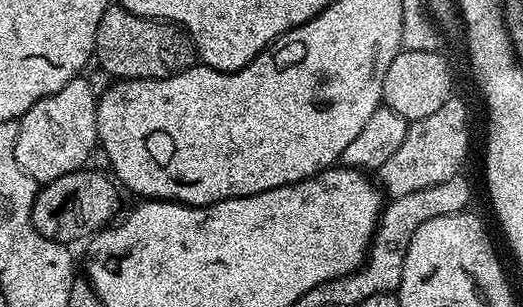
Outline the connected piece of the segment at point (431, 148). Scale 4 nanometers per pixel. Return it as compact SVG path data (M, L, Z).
M458 97L447 99L445 105L437 109L437 113L429 113L429 117L416 119L408 126L397 153L393 153L393 157L389 157L385 165L377 168L380 179L378 182L382 190L386 194L388 191L388 196L391 197L417 193L417 189L429 189L433 185L441 185L464 170L463 162L467 159L467 146L470 143L466 105Z

